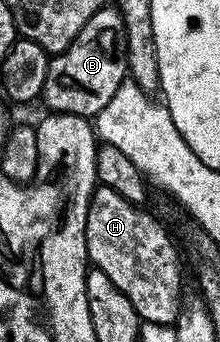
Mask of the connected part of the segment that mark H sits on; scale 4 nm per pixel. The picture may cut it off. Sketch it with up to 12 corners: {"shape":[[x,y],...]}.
{"shape":[[99,185],[86,257],[142,322],[174,326],[182,266],[142,206]]}

